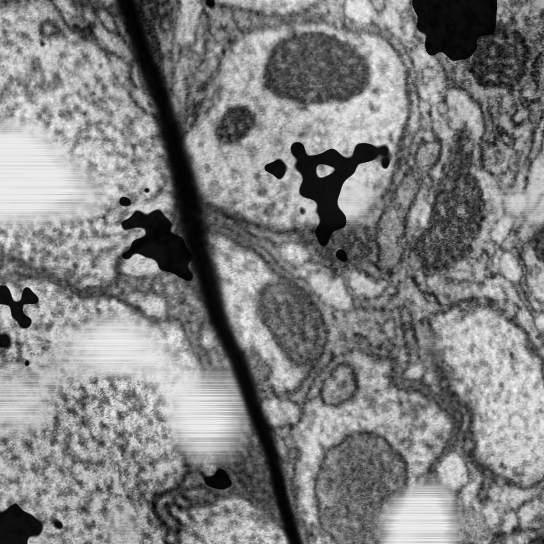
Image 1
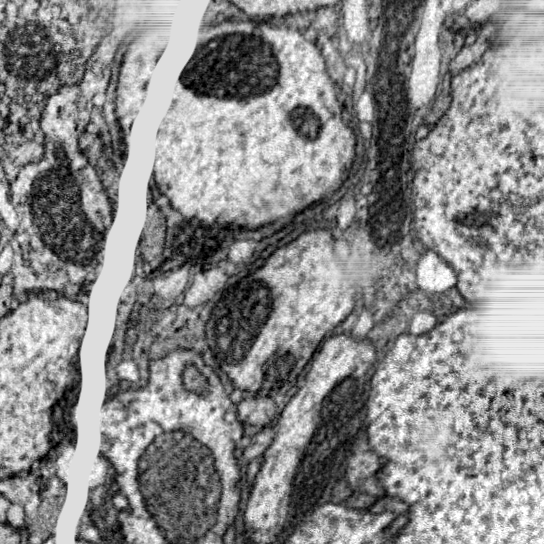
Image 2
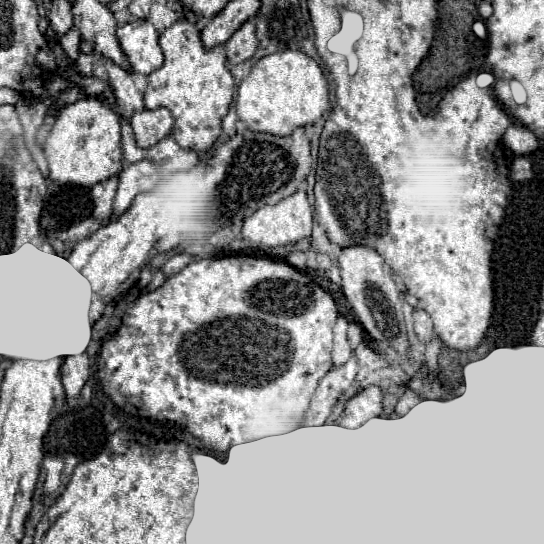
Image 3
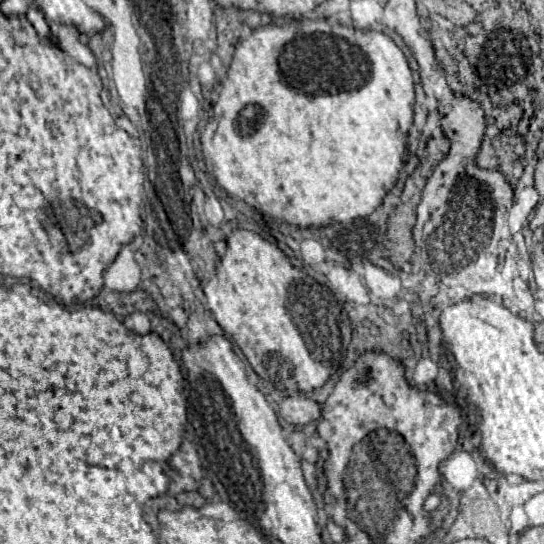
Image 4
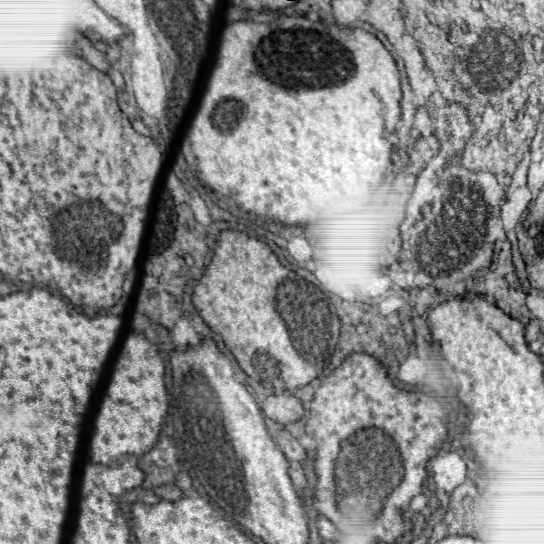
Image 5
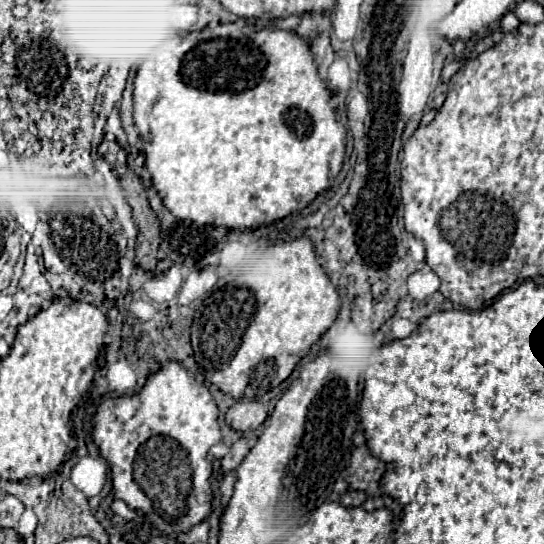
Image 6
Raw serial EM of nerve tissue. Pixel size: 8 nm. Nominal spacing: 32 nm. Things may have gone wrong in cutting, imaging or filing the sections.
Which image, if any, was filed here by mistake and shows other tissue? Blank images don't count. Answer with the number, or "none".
3

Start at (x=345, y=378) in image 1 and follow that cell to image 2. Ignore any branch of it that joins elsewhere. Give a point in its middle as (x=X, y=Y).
(x=192, y=381)

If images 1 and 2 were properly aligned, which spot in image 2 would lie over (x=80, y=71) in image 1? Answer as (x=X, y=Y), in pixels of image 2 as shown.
(x=497, y=83)

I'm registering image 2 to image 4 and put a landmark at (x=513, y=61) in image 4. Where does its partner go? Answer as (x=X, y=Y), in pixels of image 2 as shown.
(x=21, y=59)

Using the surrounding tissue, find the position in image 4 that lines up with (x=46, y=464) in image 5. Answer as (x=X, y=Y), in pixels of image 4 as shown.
(x=24, y=457)

